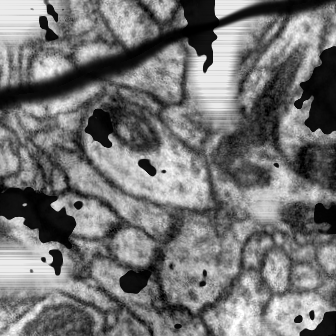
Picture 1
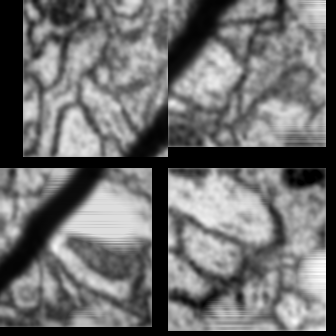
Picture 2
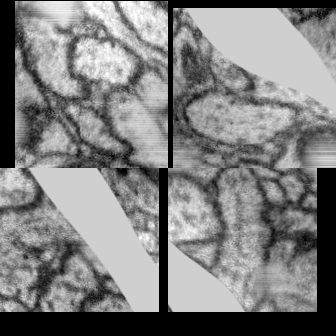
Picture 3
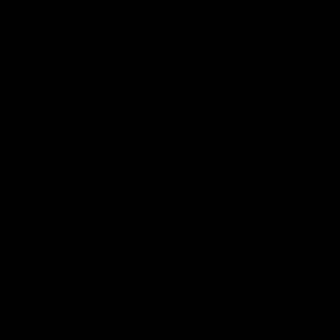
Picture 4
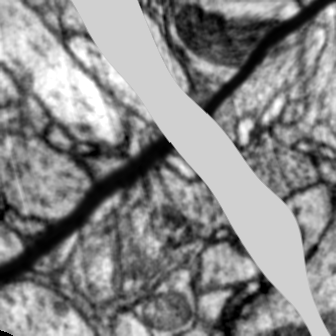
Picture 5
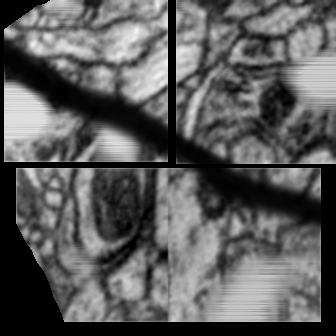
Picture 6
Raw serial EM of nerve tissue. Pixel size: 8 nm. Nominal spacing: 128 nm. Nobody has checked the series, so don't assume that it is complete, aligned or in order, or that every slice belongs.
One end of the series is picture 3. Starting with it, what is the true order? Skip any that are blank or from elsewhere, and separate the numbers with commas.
3, 1, 2, 6, 5

